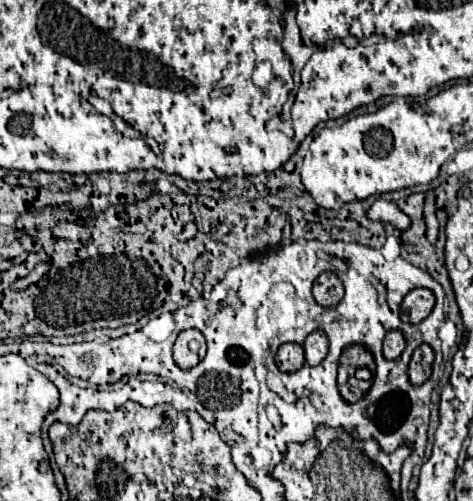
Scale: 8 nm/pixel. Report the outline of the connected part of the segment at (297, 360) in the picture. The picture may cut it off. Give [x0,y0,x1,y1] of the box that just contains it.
[275,343,305,373]

